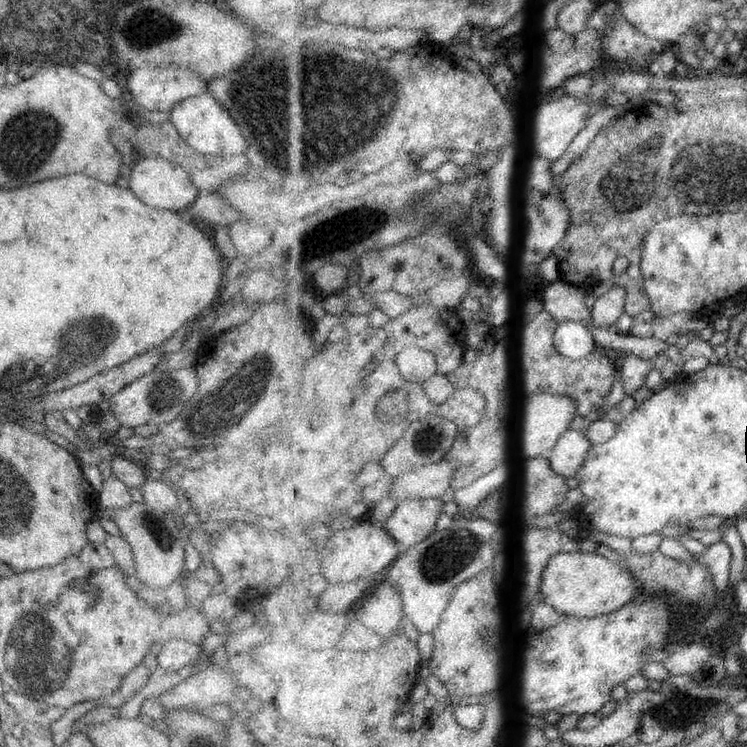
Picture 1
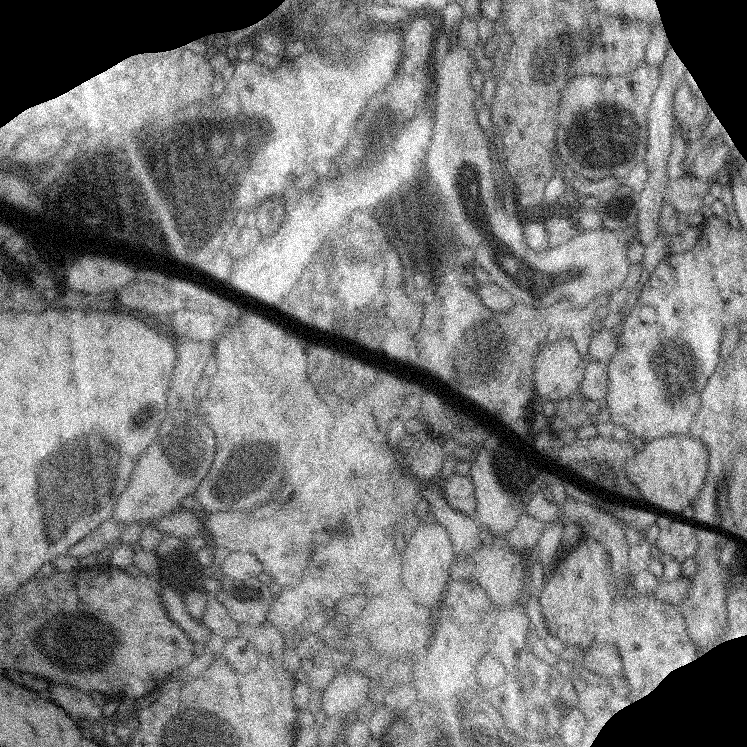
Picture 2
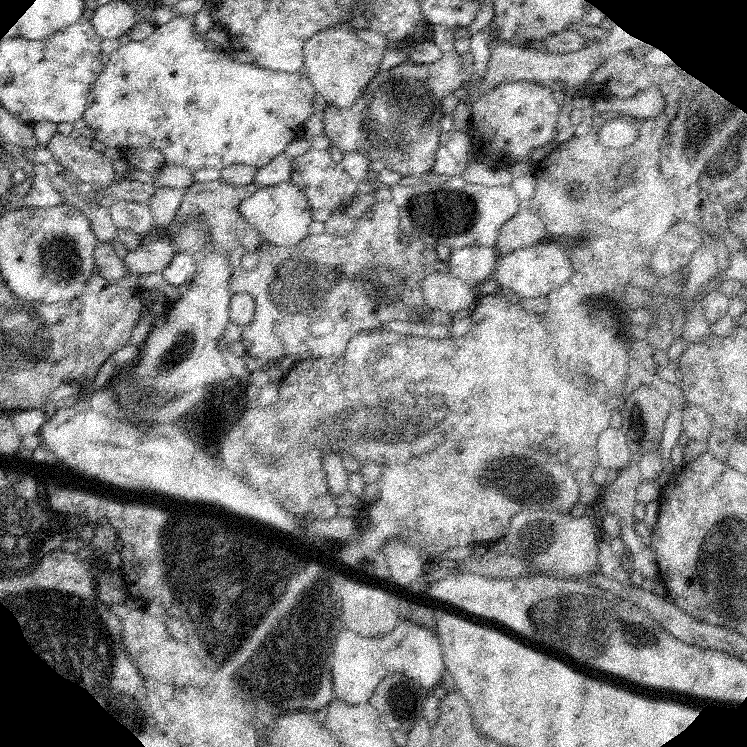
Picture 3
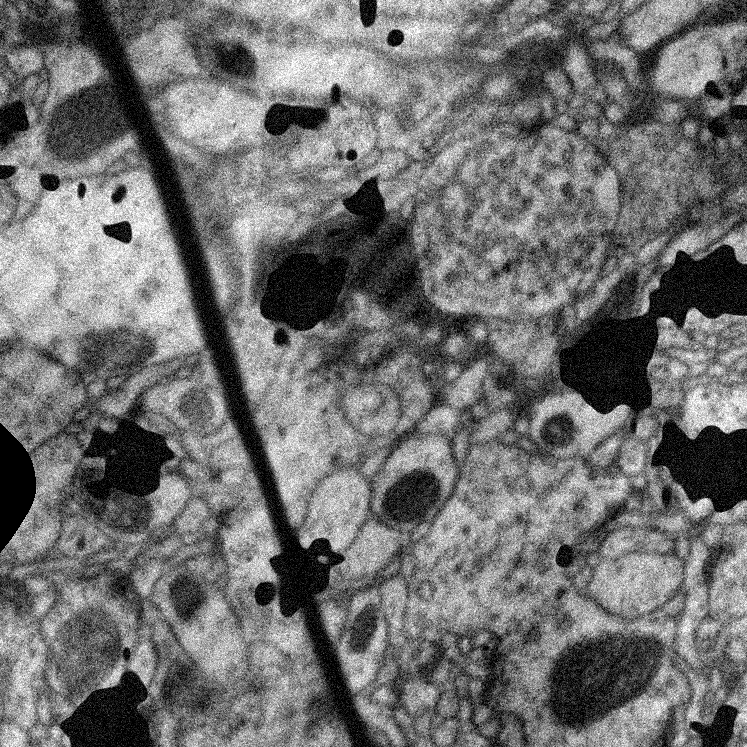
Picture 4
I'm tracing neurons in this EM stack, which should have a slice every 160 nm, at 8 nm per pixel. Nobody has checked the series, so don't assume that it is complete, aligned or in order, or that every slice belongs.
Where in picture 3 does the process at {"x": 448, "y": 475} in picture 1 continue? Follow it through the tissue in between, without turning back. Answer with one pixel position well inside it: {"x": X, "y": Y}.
{"x": 445, "y": 291}

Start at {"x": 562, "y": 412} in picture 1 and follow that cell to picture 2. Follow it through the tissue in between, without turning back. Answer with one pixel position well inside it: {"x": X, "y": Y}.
{"x": 561, "y": 368}

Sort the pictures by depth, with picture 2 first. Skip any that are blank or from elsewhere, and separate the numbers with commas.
2, 3, 1, 4

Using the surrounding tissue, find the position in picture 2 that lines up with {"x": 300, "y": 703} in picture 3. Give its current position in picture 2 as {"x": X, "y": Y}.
{"x": 70, "y": 208}

